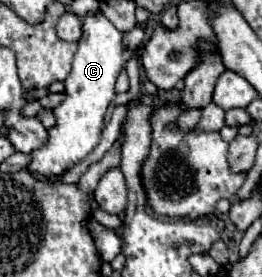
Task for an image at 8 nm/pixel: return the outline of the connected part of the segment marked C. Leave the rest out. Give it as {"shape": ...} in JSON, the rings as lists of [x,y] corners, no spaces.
{"shape":[[[86,16],[82,26],[82,38],[78,40],[78,52],[72,60],[72,72],[66,78],[66,96],[62,104],[54,108],[54,116],[58,124],[48,130],[48,144],[34,150],[30,170],[38,172],[40,176],[60,176],[70,166],[80,162],[100,140],[104,128],[104,114],[114,98],[114,84],[118,74],[126,68],[126,60],[122,58],[124,44],[122,34],[106,20],[106,16]]]}

